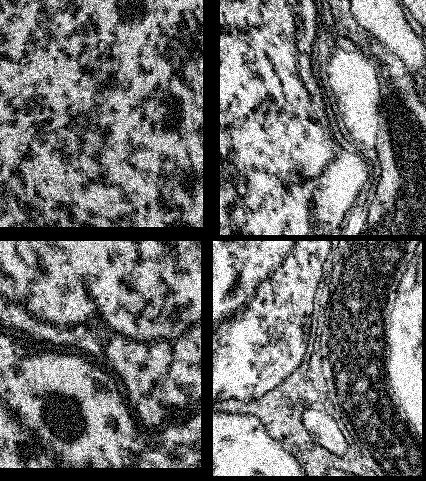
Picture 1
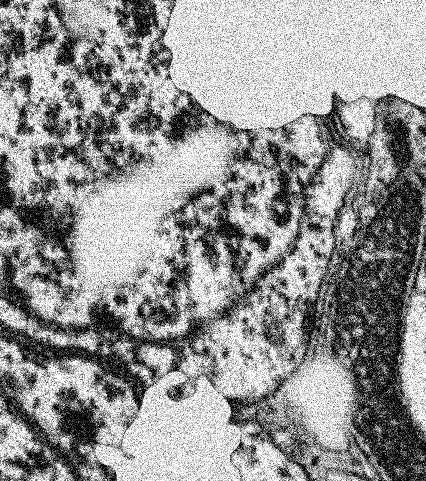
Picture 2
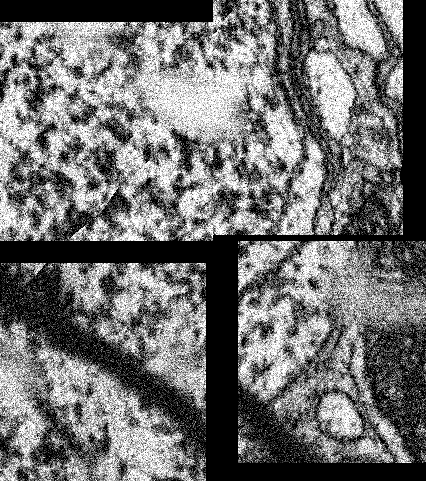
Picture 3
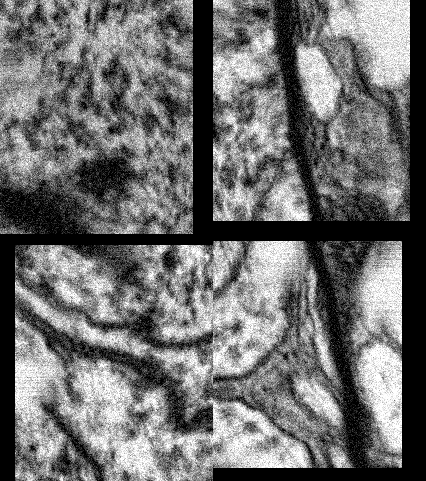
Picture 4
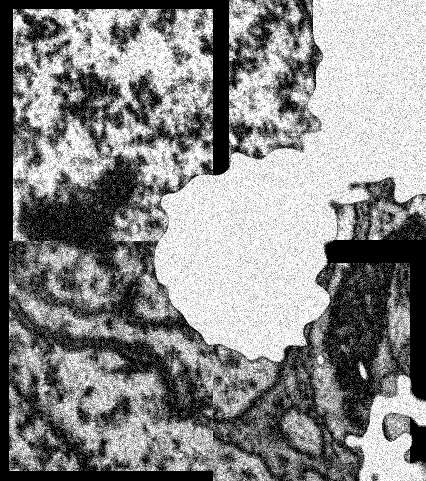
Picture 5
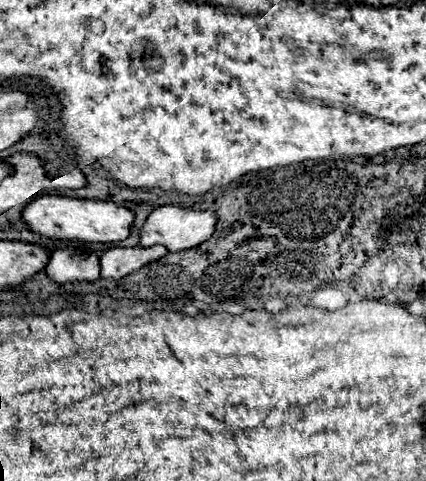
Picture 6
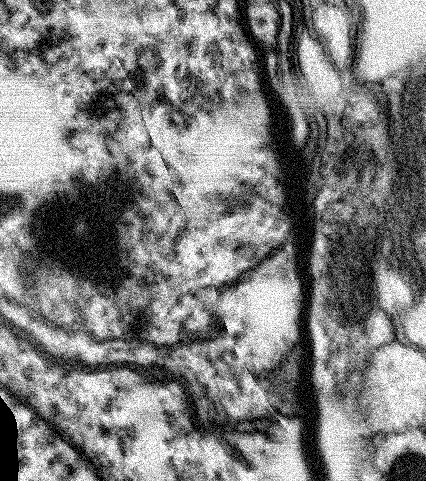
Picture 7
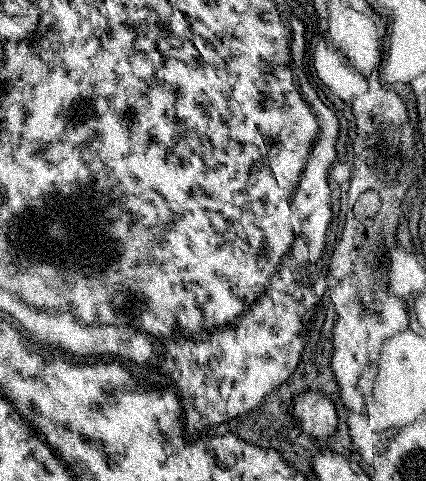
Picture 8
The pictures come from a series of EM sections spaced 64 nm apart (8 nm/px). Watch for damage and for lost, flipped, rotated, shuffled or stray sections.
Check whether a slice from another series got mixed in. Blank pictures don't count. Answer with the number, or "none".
6

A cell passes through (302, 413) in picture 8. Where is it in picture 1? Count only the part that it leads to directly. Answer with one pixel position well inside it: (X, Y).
(322, 428)

